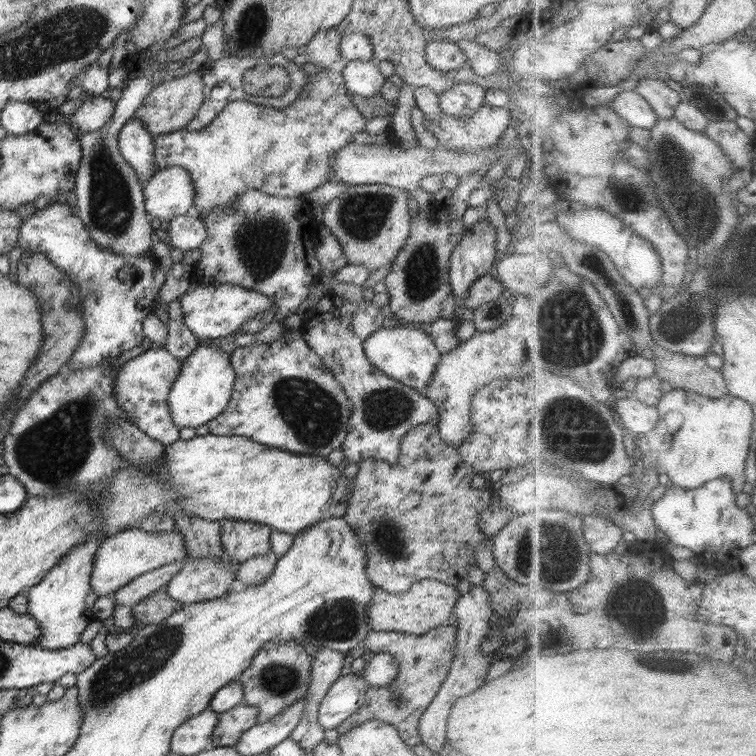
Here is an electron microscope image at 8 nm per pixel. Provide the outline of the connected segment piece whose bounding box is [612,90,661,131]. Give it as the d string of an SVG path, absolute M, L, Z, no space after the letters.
M637 90L616 93L612 105L632 125L645 130L651 131L661 119L649 100Z

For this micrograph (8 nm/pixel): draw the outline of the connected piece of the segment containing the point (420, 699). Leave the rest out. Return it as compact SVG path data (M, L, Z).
M452 625L430 629L420 636L370 629L361 642L361 648L364 648L366 653L387 653L394 657L399 662L399 675L388 686L369 687L365 703L337 727L337 732L345 733L367 720L381 720L396 727L400 738L409 747L421 744L417 729L421 714L429 707L429 702L446 680L455 646L456 626Z

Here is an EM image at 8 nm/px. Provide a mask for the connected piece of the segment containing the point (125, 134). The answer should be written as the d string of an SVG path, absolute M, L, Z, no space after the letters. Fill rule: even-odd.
M136 117L129 118L118 133L118 146L136 176L154 176L159 170L154 164L153 136Z

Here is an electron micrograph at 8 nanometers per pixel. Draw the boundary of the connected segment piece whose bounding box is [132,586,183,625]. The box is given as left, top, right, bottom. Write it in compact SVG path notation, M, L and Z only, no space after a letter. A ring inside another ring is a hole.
M166 587L153 592L144 600L132 607L132 614L135 620L144 624L158 624L168 618L173 612L180 610L183 603L168 596Z

